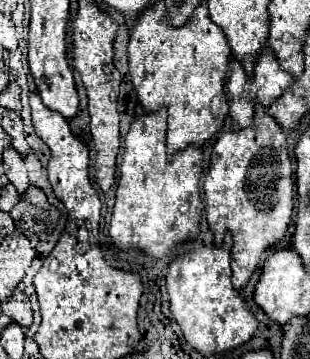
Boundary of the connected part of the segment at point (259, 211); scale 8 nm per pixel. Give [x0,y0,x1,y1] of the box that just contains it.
[204,103,294,289]

